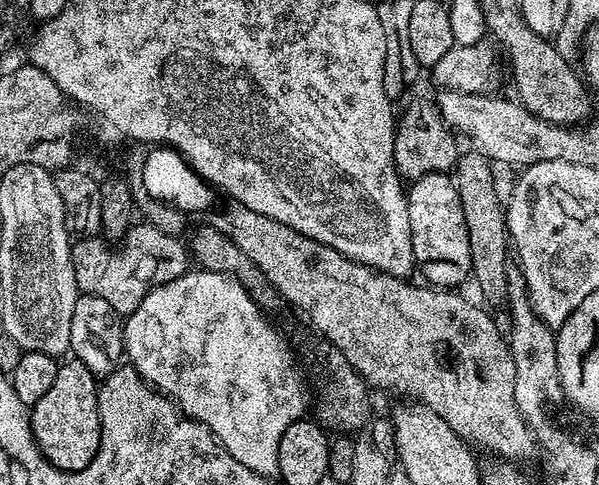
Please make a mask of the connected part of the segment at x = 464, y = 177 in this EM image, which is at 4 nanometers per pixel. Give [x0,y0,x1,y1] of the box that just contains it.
[453,150,509,307]

